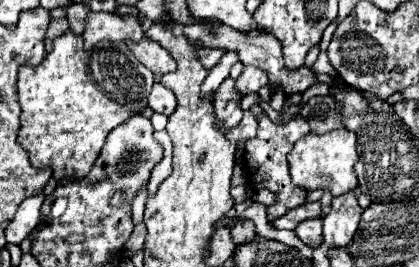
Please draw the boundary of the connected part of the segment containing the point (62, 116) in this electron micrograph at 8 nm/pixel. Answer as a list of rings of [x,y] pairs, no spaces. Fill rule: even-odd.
[[[68,30],[54,40],[54,50],[38,66],[20,66],[18,70],[22,106],[18,142],[28,150],[32,166],[50,166],[58,180],[86,176],[108,132],[148,106],[154,74],[132,52],[110,52],[110,60],[96,60],[96,56],[98,52],[84,50],[82,36]]]

